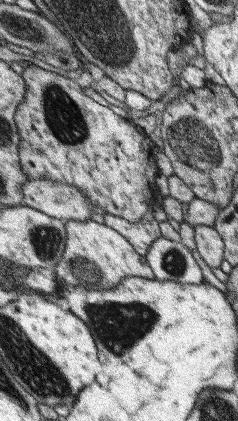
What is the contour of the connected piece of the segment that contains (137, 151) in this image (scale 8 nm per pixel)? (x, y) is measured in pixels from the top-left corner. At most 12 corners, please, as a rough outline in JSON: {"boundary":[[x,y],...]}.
{"boundary":[[36,65],[17,114],[34,158],[95,205],[142,221],[156,150],[76,79]]}

